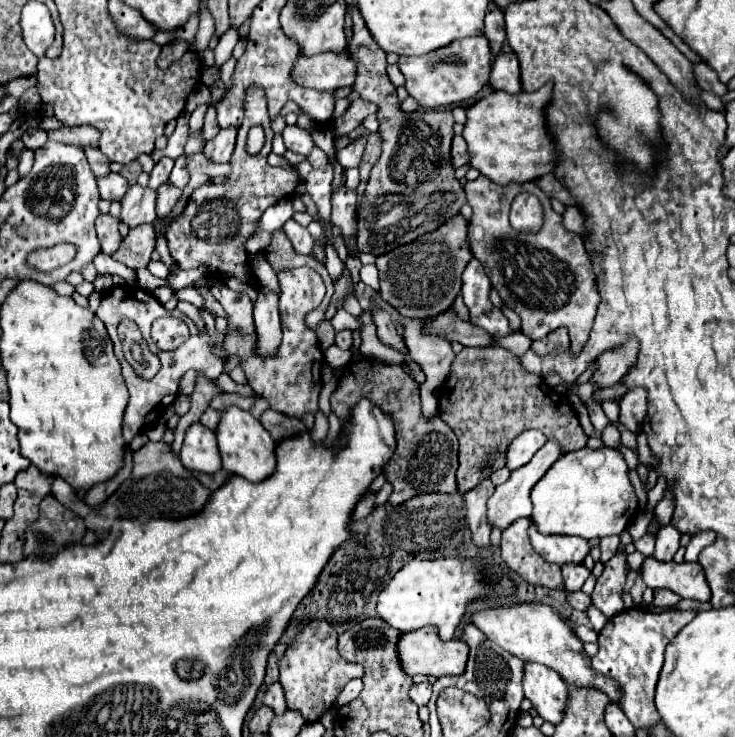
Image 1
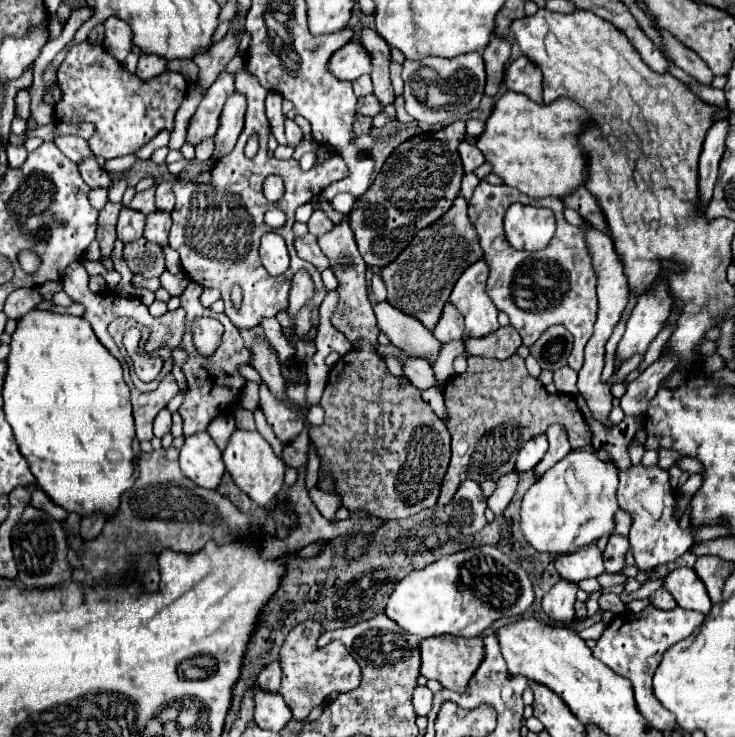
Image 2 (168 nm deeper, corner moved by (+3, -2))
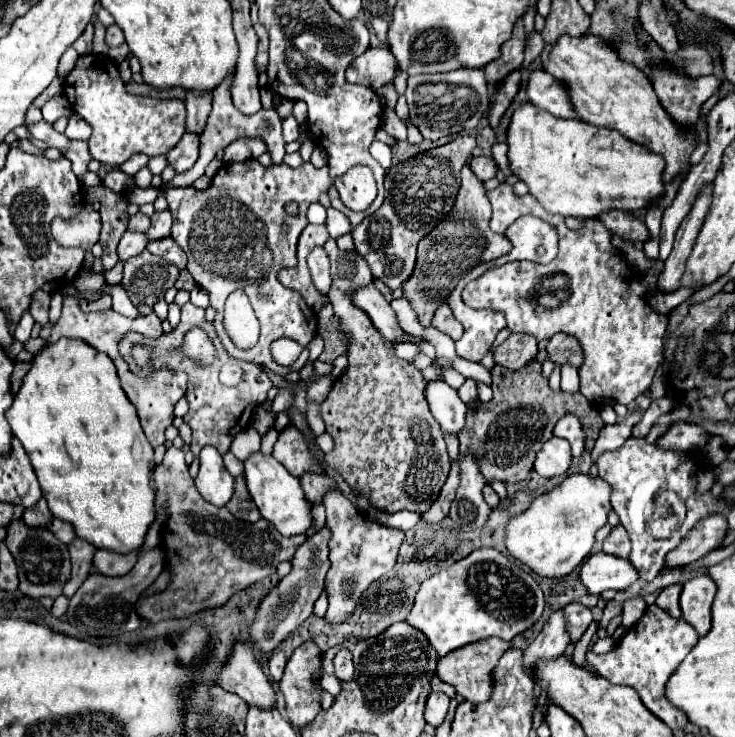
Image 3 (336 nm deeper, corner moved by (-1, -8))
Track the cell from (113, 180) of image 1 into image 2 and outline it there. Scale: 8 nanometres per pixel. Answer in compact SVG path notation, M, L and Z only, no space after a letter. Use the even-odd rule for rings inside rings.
M94 156L86 158L86 160L80 162L78 166L80 166L80 174L82 174L84 182L86 182L90 188L108 188L108 186L110 186L110 182L112 182L110 176L98 166L98 162L96 162Z

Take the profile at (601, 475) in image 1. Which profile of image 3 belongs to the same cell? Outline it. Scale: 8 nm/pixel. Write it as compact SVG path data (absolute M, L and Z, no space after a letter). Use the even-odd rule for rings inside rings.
M572 474L552 492L538 496L528 510L508 520L506 550L538 576L564 578L590 554L594 534L608 522L610 510L608 484L586 474Z

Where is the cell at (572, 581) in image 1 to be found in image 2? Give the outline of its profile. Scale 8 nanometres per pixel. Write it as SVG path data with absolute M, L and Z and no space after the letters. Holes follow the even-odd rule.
M560 580L552 586L552 590L542 598L542 610L554 618L556 622L568 622L574 618L574 602L576 602L578 584Z

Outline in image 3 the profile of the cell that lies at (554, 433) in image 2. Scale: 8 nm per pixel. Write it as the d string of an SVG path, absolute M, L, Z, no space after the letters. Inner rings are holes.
M564 414L554 428L554 436L566 438L572 446L572 454L580 456L584 452L584 428L574 414Z

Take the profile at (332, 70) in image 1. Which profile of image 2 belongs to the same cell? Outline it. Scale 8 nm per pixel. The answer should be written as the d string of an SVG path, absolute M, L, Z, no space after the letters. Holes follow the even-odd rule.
M348 42L340 50L336 50L328 60L328 70L338 80L356 80L362 74L370 72L368 54L364 54L364 48L360 42Z

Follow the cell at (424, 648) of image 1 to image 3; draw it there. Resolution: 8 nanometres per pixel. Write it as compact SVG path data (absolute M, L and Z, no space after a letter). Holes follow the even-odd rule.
M488 638L480 640L476 644L468 644L464 648L458 648L456 652L450 652L446 658L440 658L440 664L436 668L436 676L444 680L446 684L454 686L458 694L462 694L470 702L486 702L492 696L492 672L498 666L500 656L512 648L512 642L506 642L502 638Z

